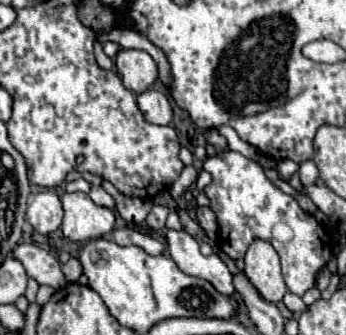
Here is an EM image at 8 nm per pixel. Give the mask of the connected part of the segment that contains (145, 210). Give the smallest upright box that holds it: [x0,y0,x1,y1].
[102,181,152,223]

